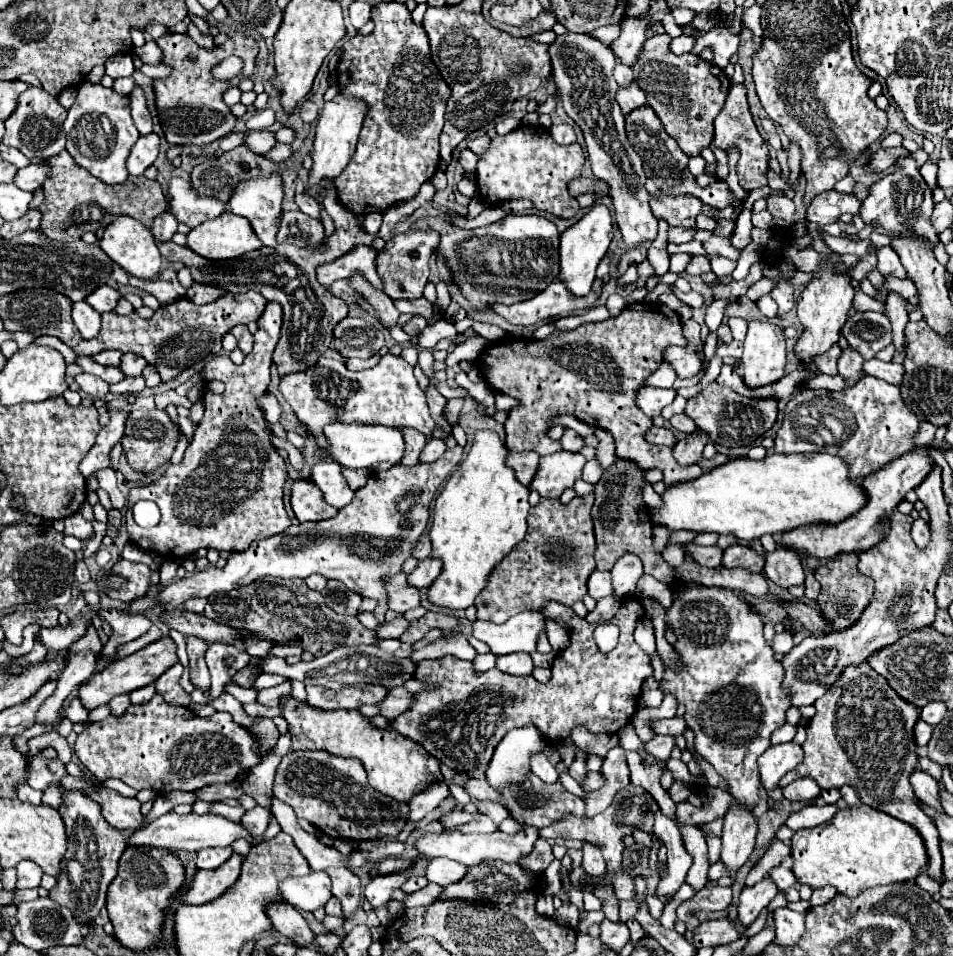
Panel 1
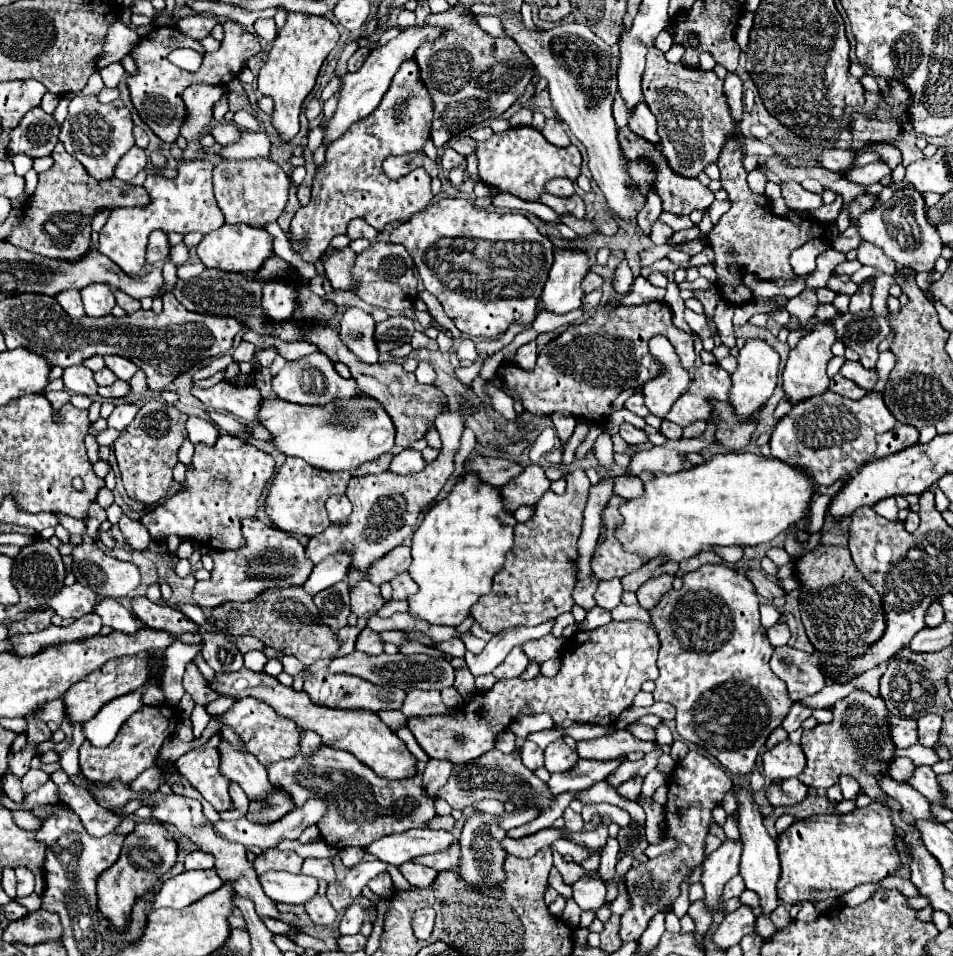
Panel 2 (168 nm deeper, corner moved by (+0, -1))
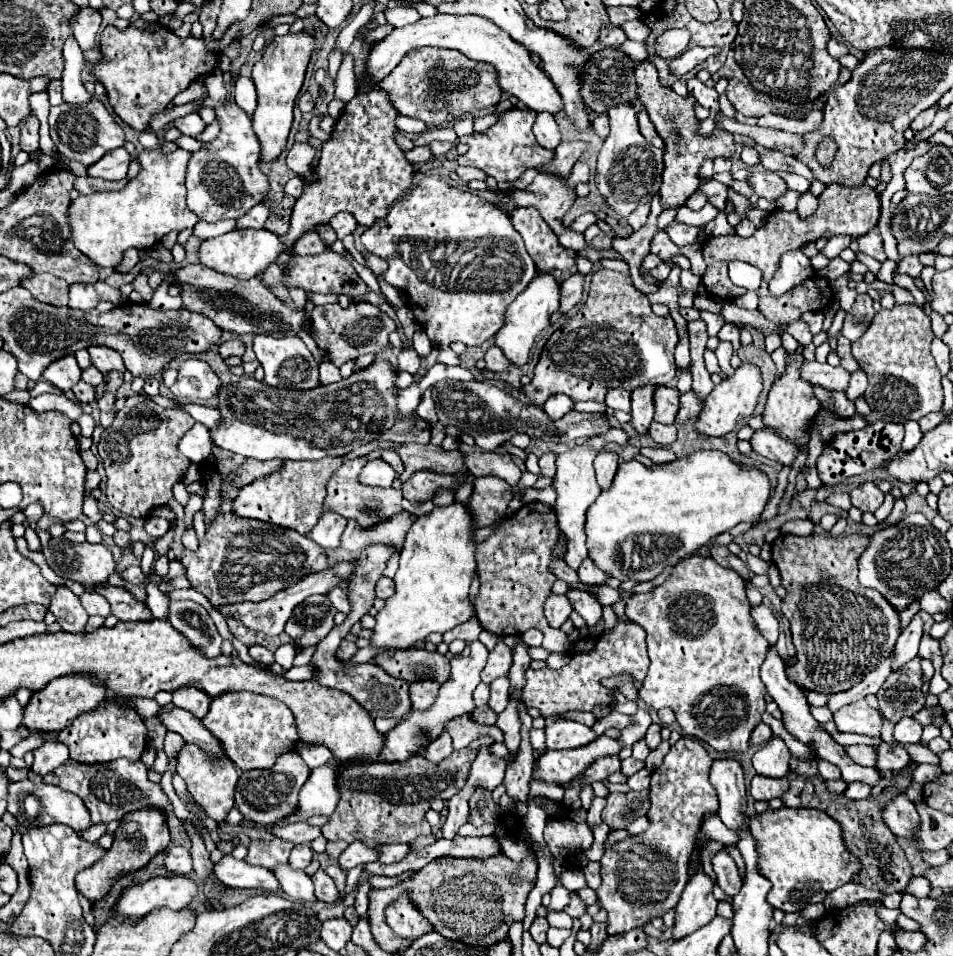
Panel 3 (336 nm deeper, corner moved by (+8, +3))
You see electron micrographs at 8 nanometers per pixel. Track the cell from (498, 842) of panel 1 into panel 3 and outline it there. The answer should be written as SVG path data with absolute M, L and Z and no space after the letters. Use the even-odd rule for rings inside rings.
M355 840L355 842L349 844L347 850L339 856L339 866L341 866L343 870L351 870L351 868L355 868L355 866L361 866L361 864L367 864L367 862L375 862L375 860L379 860L379 846L381 846L381 844L367 846L365 842Z

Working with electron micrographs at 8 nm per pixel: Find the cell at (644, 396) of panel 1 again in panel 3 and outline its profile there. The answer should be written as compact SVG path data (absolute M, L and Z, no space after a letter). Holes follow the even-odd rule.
M611 388L605 396L605 404L613 410L623 410L629 412L631 408L631 392L623 390L623 388Z

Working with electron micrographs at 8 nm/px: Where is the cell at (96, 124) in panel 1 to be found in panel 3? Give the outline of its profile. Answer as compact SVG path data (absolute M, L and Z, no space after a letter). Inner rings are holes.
M93 98L87 104L67 104L67 102L63 102L61 106L51 108L49 126L51 126L51 138L53 138L55 146L57 146L57 150L65 158L77 160L83 166L95 164L107 152L123 146L123 142L125 142L123 128L115 122L113 114L109 114L105 104L101 100L97 100L97 98Z

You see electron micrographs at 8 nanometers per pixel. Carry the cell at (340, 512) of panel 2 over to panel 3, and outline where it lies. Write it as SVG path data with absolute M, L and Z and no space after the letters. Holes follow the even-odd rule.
M323 510L321 520L311 530L309 538L313 538L325 550L335 550L335 548L339 548L339 538L341 538L345 526L347 526L347 518L343 518L337 512Z

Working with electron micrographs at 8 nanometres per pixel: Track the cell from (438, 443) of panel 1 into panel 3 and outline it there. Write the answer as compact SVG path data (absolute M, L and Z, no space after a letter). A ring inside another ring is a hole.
M383 458L369 460L367 466L363 468L361 476L359 476L359 480L361 480L363 484L383 486L383 488L389 488L395 478L397 478L397 472L395 472L393 466L391 466L389 462L385 462Z

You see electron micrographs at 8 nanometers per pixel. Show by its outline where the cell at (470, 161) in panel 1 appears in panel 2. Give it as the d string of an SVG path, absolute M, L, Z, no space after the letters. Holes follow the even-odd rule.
M451 148L443 150L443 154L441 154L441 168L445 168L445 170L457 168L457 166L461 166L463 162L465 162L465 156L457 154L457 152L451 150Z

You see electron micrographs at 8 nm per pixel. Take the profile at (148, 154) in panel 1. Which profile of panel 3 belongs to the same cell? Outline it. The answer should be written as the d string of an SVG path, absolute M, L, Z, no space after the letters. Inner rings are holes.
M117 148L113 152L105 154L97 164L89 166L87 172L89 172L89 176L103 178L103 180L121 180L127 176L129 162L131 162L129 152L125 148Z

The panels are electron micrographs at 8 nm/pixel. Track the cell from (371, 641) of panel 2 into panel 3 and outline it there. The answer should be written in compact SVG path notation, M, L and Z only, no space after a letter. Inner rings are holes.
M343 640L341 642L341 646L339 646L339 650L337 650L337 654L339 654L339 658L341 660L351 660L353 656L355 656L355 652L357 652L359 648L357 648L357 644L355 642L349 642L349 640Z

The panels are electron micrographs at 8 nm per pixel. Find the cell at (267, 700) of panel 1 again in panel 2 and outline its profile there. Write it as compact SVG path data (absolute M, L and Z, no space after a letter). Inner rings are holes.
M241 698L237 700L223 716L221 722L229 728L233 728L233 732L241 738L241 742L245 744L247 752L251 752L253 756L257 756L257 760L267 768L269 764L275 764L277 760L287 760L297 756L299 752L299 742L301 742L301 728L297 728L297 724L289 718L279 716L271 706L267 706L265 702L257 700L257 698Z

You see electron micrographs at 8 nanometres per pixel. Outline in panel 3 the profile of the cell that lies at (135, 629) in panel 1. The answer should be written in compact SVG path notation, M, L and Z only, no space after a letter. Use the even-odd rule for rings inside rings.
M85 592L85 594L81 594L81 604L83 604L83 608L87 610L89 616L93 616L93 614L103 616L103 618L111 616L109 602L101 594L97 594L97 592Z

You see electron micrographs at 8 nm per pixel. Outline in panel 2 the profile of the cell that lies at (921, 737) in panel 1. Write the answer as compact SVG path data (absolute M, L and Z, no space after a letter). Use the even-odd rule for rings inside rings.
M891 716L889 718L889 732L891 732L893 744L897 744L897 748L907 748L907 746L917 744L917 722L915 720Z

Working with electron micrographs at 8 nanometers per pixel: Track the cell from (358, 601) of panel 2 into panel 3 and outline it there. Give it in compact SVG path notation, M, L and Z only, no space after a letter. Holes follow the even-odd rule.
M337 584L337 588L329 590L329 600L339 612L349 614L349 584Z

